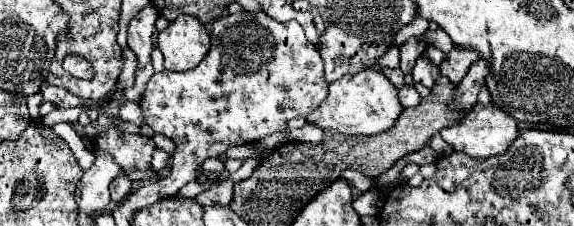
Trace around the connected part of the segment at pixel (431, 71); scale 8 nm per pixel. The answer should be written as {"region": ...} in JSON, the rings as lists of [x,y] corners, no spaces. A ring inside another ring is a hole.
{"region":[[[425,54],[415,62],[415,68],[413,68],[413,80],[415,82],[421,82],[423,86],[433,88],[433,84],[437,82],[439,76],[441,76],[439,66],[435,66]]]}

